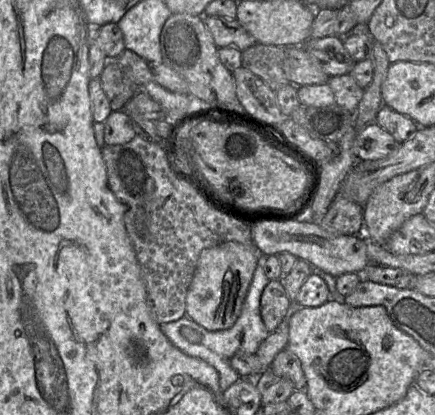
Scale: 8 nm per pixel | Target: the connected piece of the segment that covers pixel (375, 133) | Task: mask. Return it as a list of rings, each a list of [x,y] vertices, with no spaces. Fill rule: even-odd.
[[[374,121],[357,134],[355,155],[359,161],[380,160],[393,153],[400,144]]]

